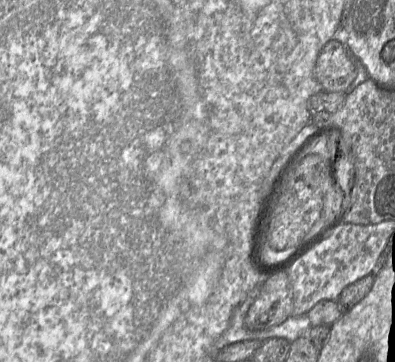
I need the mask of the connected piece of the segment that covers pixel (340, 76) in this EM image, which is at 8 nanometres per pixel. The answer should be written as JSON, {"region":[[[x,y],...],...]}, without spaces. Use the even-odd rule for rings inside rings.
{"region":[[[336,37],[321,49],[314,69],[316,80],[324,91],[346,93],[357,75],[357,69],[346,45]]]}

